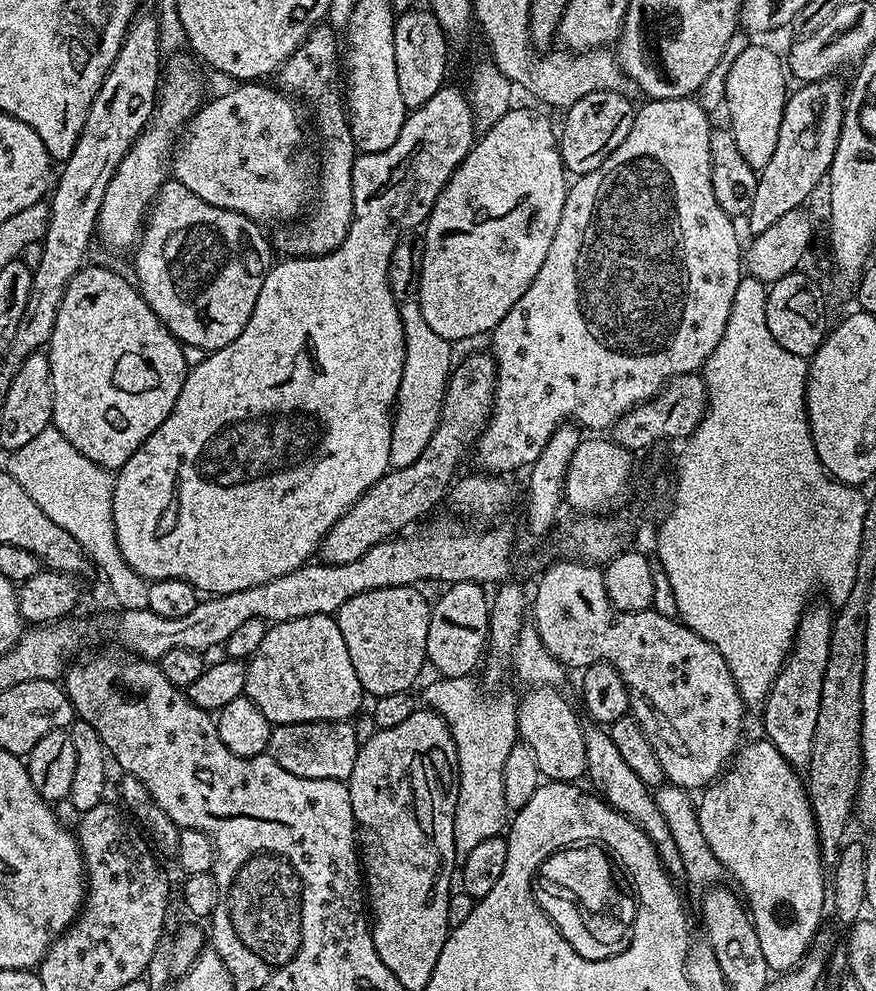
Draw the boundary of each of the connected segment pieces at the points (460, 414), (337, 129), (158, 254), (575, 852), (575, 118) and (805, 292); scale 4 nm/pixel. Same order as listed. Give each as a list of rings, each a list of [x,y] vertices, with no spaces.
[[[487,351],[476,352],[473,356],[468,356],[464,361],[457,363],[453,367],[452,375],[448,377],[448,385],[444,391],[444,409],[440,412],[440,425],[436,427],[436,432],[430,438],[426,450],[418,458],[418,462],[410,462],[410,466],[392,468],[334,526],[324,535],[324,541],[320,543],[318,556],[326,564],[345,564],[354,562],[354,558],[362,558],[370,546],[374,546],[383,540],[389,540],[392,536],[403,533],[411,529],[440,499],[445,499],[446,493],[453,487],[457,479],[456,471],[460,468],[460,463],[464,460],[464,455],[469,455],[470,449],[475,445],[480,433],[484,431],[484,425],[488,423],[494,401],[496,399],[496,361]]]
[[[321,22],[314,30],[310,30],[310,34],[301,42],[298,50],[294,50],[290,58],[286,58],[286,62],[274,76],[274,80],[277,80],[275,83],[285,93],[295,94],[312,107],[312,112],[320,123],[320,160],[318,156],[314,207],[299,222],[291,226],[277,227],[280,229],[276,232],[276,240],[274,236],[275,247],[279,251],[281,248],[284,254],[292,258],[325,256],[338,250],[338,246],[342,246],[342,242],[348,236],[356,210],[352,171],[358,153],[354,138],[350,134],[346,100],[342,95],[342,48],[341,45],[340,48],[336,45],[336,36],[326,25],[327,23]]]
[[[174,178],[165,180],[160,187],[134,248],[134,280],[150,310],[154,310],[156,317],[172,331],[181,345],[189,349],[204,348],[205,353],[216,352],[222,346],[232,344],[234,338],[242,334],[246,322],[250,322],[250,314],[254,314],[258,290],[262,290],[262,282],[274,263],[273,245],[260,228],[263,227],[257,221],[243,216],[241,212],[231,212],[210,206],[210,202],[202,202],[198,194],[186,190],[186,186]]]
[[[584,842],[579,846],[564,846],[559,850],[543,857],[538,873],[538,880],[545,884],[547,894],[572,894],[572,906],[582,918],[582,924],[586,928],[563,928],[561,934],[568,944],[576,944],[580,952],[584,952],[584,958],[597,956],[605,960],[616,956],[616,948],[624,944],[624,928],[590,928],[600,926],[610,920],[610,916],[616,912],[616,908],[622,902],[630,902],[633,897],[625,890],[620,889],[616,881],[616,872],[612,869],[613,857],[603,847],[595,848],[595,843]]]
[[[598,90],[594,94],[586,94],[586,98],[578,98],[578,102],[566,109],[563,116],[564,125],[558,128],[560,157],[565,169],[573,177],[578,177],[590,170],[598,170],[598,166],[618,150],[622,138],[626,138],[634,126],[636,108],[633,101],[622,94]]]
[[[803,272],[784,275],[769,285],[766,300],[766,324],[770,334],[784,350],[801,360],[809,359],[816,352],[828,333],[826,308],[819,286]]]

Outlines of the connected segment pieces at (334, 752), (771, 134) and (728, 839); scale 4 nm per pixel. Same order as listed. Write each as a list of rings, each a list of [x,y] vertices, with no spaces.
[[[349,721],[298,722],[273,727],[267,755],[272,756],[282,770],[298,774],[298,778],[330,778],[346,782],[350,778],[350,770],[354,770],[354,758],[358,758],[360,746]]]
[[[752,42],[736,58],[727,76],[725,109],[731,119],[729,131],[742,153],[742,158],[759,172],[770,162],[778,144],[782,114],[788,97],[786,68],[781,55],[772,52],[760,42]]]
[[[767,738],[752,740],[747,744],[748,741],[732,757],[722,775],[703,789],[701,796],[704,797],[699,797],[696,813],[698,826],[702,826],[702,834],[710,845],[710,850],[714,850],[714,858],[721,860],[724,869],[729,869],[731,860],[736,860],[736,872],[740,875],[736,884],[740,888],[744,887],[742,900],[758,934],[762,954],[766,957],[769,969],[779,974],[796,967],[804,959],[804,908],[822,908],[826,895],[826,865],[818,858],[819,835],[816,832],[815,816],[811,812],[808,789],[801,773]]]

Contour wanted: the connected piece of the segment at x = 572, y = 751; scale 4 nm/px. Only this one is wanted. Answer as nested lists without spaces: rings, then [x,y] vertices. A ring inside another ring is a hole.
[[[532,686],[525,692],[528,693],[518,700],[516,731],[519,739],[534,750],[541,777],[548,782],[579,781],[588,771],[582,720],[576,717],[564,694],[555,688]]]

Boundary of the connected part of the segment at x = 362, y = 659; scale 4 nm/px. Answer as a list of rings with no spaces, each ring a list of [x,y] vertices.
[[[416,586],[375,588],[350,598],[334,614],[338,630],[342,630],[342,638],[346,641],[346,650],[350,650],[350,662],[354,662],[358,682],[362,682],[369,697],[409,691],[413,687],[411,684],[419,678],[420,671],[426,668],[426,630],[430,630],[432,609],[430,600],[420,590]]]

